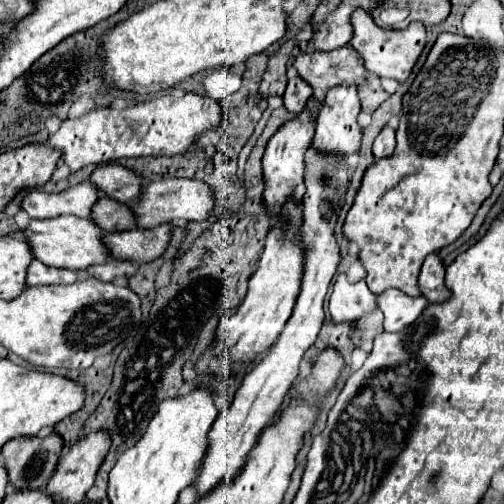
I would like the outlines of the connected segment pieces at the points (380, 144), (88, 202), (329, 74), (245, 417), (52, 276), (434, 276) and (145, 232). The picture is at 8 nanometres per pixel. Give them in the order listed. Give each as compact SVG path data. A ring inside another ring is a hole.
M384 125L384 129L380 131L380 135L376 137L374 141L374 157L386 157L394 151L394 145L396 145L396 135L394 135L394 129L390 125Z
M86 181L56 195L32 189L22 201L22 209L32 219L52 219L60 215L90 217L92 203L96 203L96 199L100 199L100 191L96 191L96 187Z
M350 45L336 51L300 53L294 67L298 69L298 75L312 85L314 95L320 99L324 99L324 95L340 83L366 83L364 59L360 59Z
M310 147L310 151L306 153L306 195L304 195L304 227L302 227L302 241L306 245L306 263L304 263L302 289L282 335L276 339L276 343L270 347L264 359L244 377L240 389L236 391L236 399L232 407L226 413L222 413L210 429L208 455L204 465L200 467L198 479L194 481L194 487L198 489L200 495L208 493L218 483L232 481L238 475L246 461L248 451L256 443L256 437L272 421L274 413L282 407L288 389L296 381L298 365L304 351L316 341L320 327L324 325L322 303L340 259L338 255L340 249L334 239L334 225L338 219L338 211L344 205L346 185L348 185L348 163L332 157L322 157Z
M32 261L28 267L28 285L52 285L52 283L76 283L78 281L78 271L68 271L68 269L58 269L58 267L48 267L44 263Z
M438 253L426 257L420 271L420 291L430 303L440 303L450 295L450 291L444 287L444 271L446 269Z
M160 225L154 229L132 229L104 237L114 259L130 259L134 263L148 263L164 255L172 237L172 225Z

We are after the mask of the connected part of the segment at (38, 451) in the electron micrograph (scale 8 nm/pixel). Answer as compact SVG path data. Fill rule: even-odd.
M52 431L48 437L16 437L2 447L4 467L8 469L10 485L16 489L40 489L52 477L64 439Z

